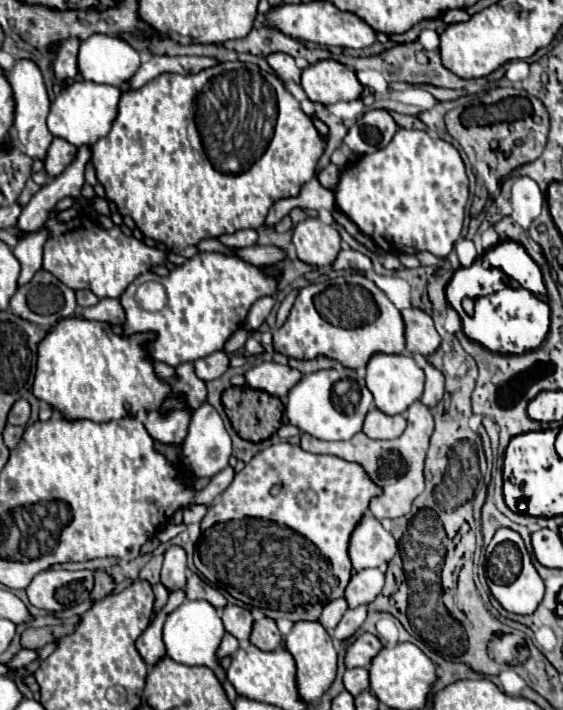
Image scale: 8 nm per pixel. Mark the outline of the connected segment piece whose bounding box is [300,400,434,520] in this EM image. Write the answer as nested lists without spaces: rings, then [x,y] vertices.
[[[420,400],[414,402],[404,416],[408,418],[408,426],[402,436],[394,440],[372,440],[364,432],[358,432],[350,440],[344,442],[328,442],[328,440],[318,440],[310,434],[300,434],[300,448],[312,454],[332,454],[348,462],[356,462],[364,468],[368,478],[382,488],[382,494],[370,500],[368,510],[378,518],[400,518],[406,516],[412,508],[414,498],[418,498],[424,492],[424,458],[428,452],[428,440],[434,430],[434,418],[432,412],[426,404]]]

